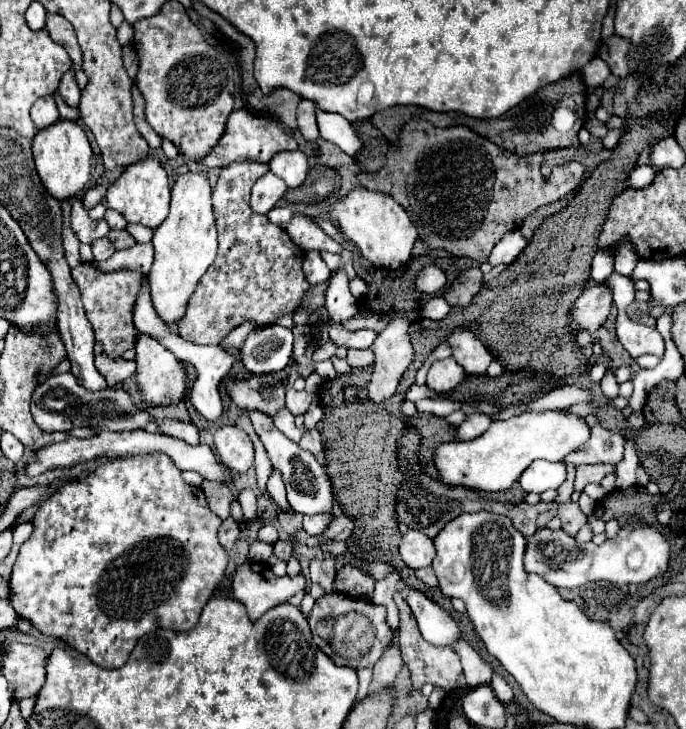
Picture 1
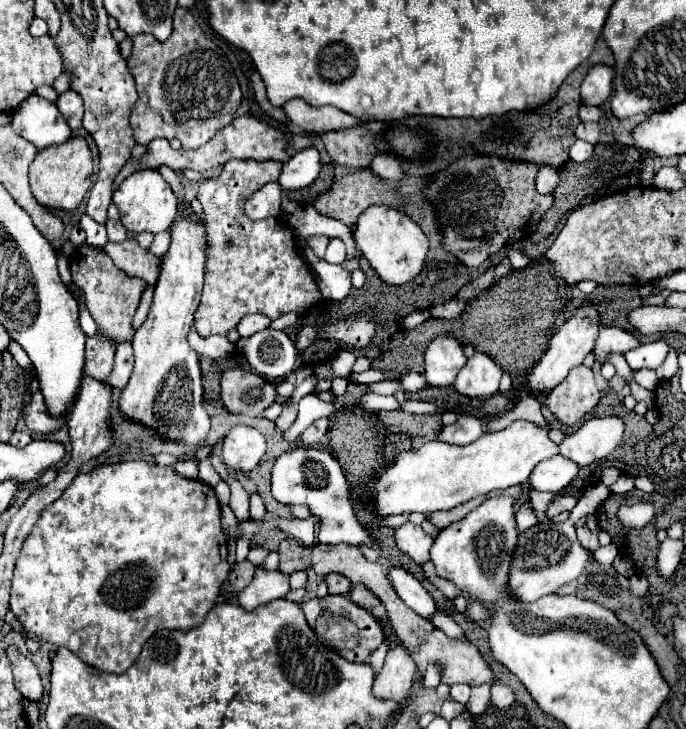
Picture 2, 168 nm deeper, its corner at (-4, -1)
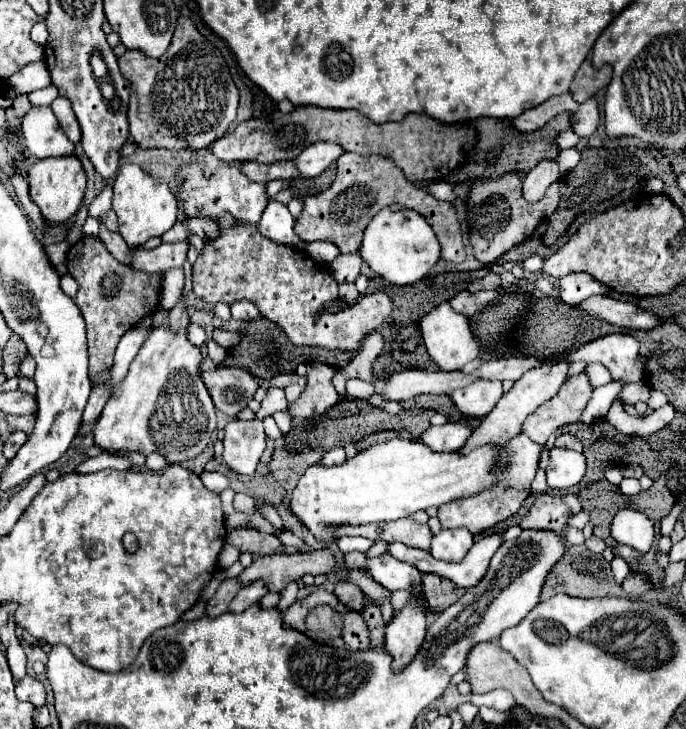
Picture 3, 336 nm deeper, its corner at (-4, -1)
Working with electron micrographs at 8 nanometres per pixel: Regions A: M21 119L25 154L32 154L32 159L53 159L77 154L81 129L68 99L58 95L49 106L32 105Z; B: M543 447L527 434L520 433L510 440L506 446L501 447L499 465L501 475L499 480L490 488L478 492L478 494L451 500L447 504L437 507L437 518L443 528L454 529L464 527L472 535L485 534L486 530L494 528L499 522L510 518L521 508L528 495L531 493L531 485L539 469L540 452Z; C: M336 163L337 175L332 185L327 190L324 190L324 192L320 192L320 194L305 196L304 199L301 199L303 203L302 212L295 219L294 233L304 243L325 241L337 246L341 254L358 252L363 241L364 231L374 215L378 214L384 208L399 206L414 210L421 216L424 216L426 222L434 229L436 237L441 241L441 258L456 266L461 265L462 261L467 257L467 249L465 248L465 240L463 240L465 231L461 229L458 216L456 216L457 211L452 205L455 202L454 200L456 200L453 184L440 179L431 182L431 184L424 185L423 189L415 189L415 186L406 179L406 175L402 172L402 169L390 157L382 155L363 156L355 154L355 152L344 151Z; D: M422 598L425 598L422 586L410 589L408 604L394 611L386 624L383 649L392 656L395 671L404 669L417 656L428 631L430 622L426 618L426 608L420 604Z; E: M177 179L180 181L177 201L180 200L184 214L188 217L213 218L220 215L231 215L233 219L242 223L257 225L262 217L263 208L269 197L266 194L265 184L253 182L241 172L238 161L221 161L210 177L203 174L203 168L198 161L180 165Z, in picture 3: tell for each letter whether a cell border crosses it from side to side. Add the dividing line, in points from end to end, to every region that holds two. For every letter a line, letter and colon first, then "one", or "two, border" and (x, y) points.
A: two, border (49, 105), (64, 134), (78, 146)
B: one
C: two, border (423, 189), (427, 190), (434, 197), (451, 204)
D: one
E: one

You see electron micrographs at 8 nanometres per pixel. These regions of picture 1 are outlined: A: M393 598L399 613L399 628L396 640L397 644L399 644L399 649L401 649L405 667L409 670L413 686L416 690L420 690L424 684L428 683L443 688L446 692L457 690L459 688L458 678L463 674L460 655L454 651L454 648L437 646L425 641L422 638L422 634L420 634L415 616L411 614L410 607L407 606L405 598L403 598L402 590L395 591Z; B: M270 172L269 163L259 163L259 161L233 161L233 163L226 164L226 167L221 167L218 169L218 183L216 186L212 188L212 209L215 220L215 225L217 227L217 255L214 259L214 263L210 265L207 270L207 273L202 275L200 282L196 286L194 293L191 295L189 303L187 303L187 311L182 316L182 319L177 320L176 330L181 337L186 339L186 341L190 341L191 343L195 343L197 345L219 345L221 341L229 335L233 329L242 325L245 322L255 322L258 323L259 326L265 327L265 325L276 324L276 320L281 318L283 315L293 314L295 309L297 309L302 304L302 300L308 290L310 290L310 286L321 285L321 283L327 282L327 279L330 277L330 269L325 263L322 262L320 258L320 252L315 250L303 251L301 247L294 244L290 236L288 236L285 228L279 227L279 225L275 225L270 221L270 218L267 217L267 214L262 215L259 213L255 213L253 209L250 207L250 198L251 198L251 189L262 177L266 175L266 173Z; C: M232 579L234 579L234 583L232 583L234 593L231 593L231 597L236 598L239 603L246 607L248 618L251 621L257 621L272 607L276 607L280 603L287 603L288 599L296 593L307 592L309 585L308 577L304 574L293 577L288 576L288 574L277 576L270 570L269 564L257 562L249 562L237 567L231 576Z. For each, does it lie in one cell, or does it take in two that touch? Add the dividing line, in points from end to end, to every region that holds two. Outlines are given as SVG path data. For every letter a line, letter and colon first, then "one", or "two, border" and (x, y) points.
A: one
B: two, border (305, 251), (302, 260), (302, 270), (305, 279), (310, 285)
C: one

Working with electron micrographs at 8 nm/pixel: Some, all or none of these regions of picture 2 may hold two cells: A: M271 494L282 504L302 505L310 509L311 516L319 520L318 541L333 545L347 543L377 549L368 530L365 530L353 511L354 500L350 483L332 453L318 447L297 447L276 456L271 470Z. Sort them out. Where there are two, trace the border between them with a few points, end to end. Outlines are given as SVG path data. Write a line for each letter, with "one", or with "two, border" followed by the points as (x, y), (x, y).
A: one

